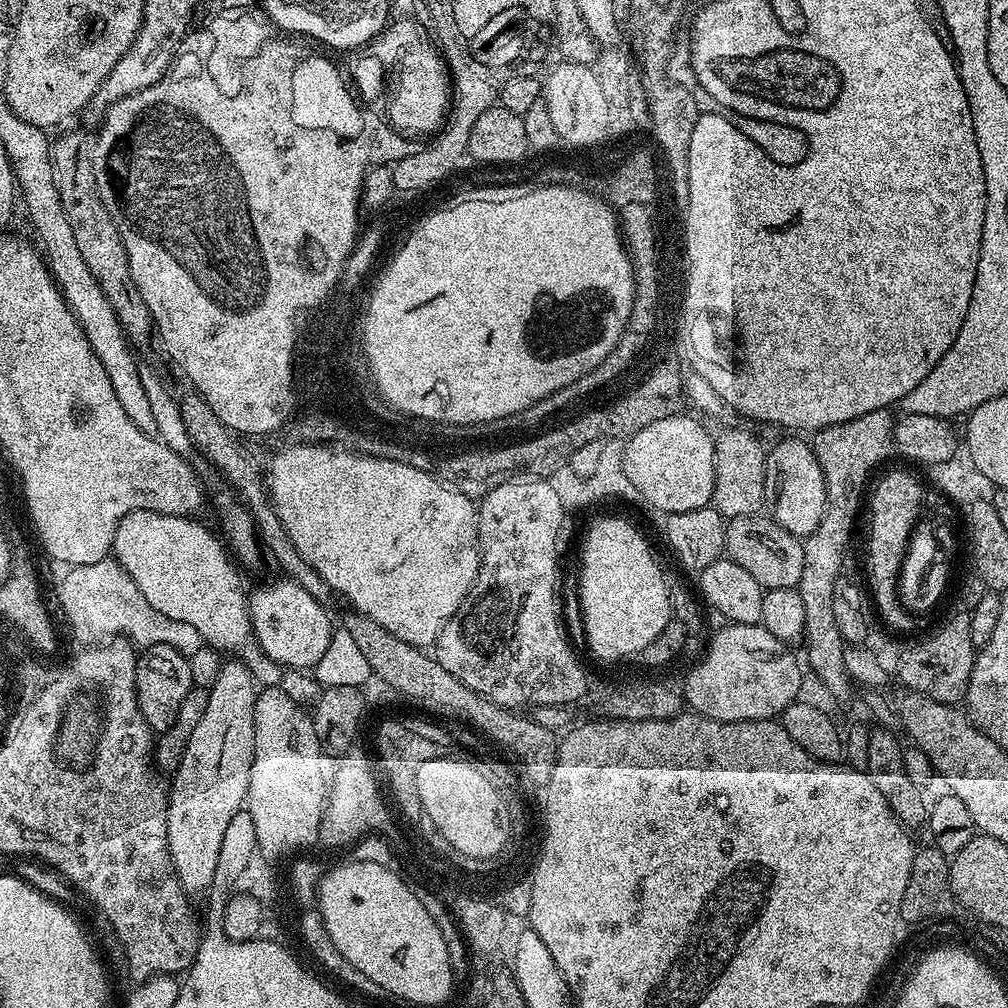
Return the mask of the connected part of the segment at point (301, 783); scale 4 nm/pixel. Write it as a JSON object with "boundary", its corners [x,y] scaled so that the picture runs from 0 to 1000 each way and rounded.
{"boundary":[[[271,685],[257,688],[252,708],[252,748],[248,760],[244,805],[252,813],[256,841],[279,851],[294,847],[294,838],[304,837],[313,829],[317,794],[321,794],[321,782],[317,782],[317,750],[313,750],[315,741],[306,714],[302,712],[302,705],[300,699],[292,696],[283,687]]]}

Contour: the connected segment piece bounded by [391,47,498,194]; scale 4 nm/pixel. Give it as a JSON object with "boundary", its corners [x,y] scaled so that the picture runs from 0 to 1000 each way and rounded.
{"boundary":[[[467,47],[456,52],[454,58],[448,58],[448,61],[443,63],[443,67],[447,72],[447,102],[446,110],[439,121],[438,129],[434,130],[432,134],[425,140],[425,144],[414,146],[411,153],[407,153],[403,157],[394,159],[392,163],[388,164],[390,171],[390,185],[394,191],[398,190],[421,190],[424,187],[432,185],[436,179],[440,179],[452,166],[456,163],[456,158],[461,158],[464,150],[464,138],[466,137],[466,129],[470,127],[470,121],[478,115],[483,107],[489,106],[494,99],[494,83],[493,80],[488,80],[488,71],[476,60],[471,60],[470,52]]]}

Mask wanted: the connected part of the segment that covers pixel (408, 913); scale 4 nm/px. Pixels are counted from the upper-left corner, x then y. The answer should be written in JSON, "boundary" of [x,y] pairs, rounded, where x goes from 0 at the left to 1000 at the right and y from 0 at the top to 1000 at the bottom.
{"boundary":[[[349,857],[349,861],[337,861],[337,865],[329,865],[329,869],[325,869],[321,877],[321,902],[323,902],[321,907],[323,923],[331,938],[335,940],[339,949],[351,958],[352,962],[357,962],[363,970],[367,970],[368,974],[373,974],[381,986],[394,988],[406,997],[410,992],[438,992],[440,994],[440,988],[444,988],[444,948],[440,948],[440,933],[437,933],[437,925],[433,925],[433,917],[425,913],[425,905],[421,905],[421,901],[417,901],[417,897],[413,897],[413,893],[409,893],[405,885],[401,885],[401,878],[397,873],[392,870],[386,871],[385,865],[371,863],[370,857]]]}

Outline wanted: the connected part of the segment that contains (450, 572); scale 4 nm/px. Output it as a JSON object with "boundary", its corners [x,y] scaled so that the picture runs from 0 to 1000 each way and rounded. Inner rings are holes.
{"boundary":[[[300,444],[291,448],[283,448],[273,460],[273,490],[276,499],[280,518],[296,546],[296,550],[305,560],[312,562],[315,569],[326,584],[338,587],[352,606],[359,611],[371,613],[375,621],[383,621],[387,629],[399,633],[399,637],[412,641],[432,640],[433,633],[437,626],[440,624],[440,619],[447,611],[452,610],[456,605],[460,593],[468,582],[469,575],[472,574],[472,567],[476,564],[476,550],[474,547],[474,520],[470,516],[468,504],[464,497],[457,495],[450,487],[441,488],[440,484],[425,472],[418,471],[417,468],[410,468],[408,464],[397,463],[397,460],[386,460],[381,457],[354,456],[349,452],[330,451],[327,448],[317,447],[317,445]]]}

